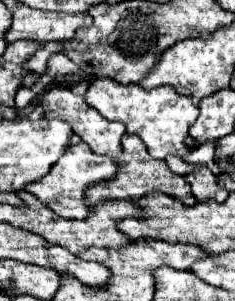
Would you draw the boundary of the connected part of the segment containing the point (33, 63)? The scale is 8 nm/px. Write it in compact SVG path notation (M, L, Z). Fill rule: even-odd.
M48 42L48 44L44 44L44 46L24 64L24 68L30 70L30 72L36 72L36 74L42 74L42 72L46 72L48 58L50 58L52 54L56 54L56 52L62 52L62 44L60 44L60 42Z

